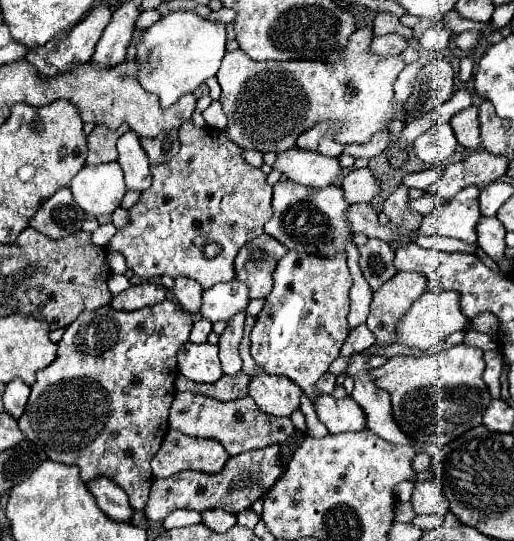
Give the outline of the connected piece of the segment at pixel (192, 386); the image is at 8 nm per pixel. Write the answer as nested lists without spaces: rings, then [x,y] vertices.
[[[239,372],[239,374],[223,374],[217,382],[213,384],[199,384],[199,382],[193,382],[189,378],[185,378],[183,374],[179,374],[175,378],[175,388],[179,392],[193,392],[193,394],[207,394],[211,398],[219,398],[219,400],[235,400],[235,398],[241,398],[243,394],[249,394],[247,392],[247,382],[249,382],[249,376],[245,372]]]

